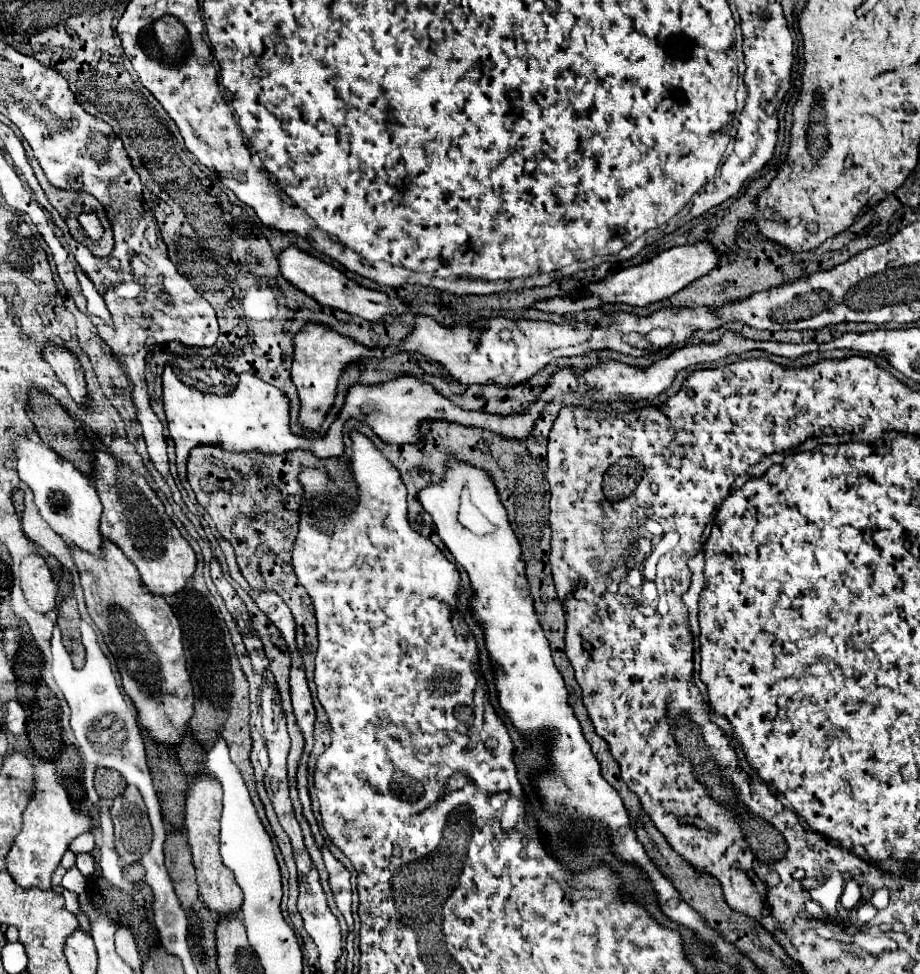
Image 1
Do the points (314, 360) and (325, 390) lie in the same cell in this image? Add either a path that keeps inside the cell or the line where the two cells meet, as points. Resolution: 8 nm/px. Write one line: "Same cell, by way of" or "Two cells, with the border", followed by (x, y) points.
Same cell, by way of (315, 377)

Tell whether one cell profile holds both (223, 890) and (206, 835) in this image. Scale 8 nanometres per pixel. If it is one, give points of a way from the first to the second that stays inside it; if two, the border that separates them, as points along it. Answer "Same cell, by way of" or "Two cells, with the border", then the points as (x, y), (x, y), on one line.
Same cell, by way of (223, 881)

